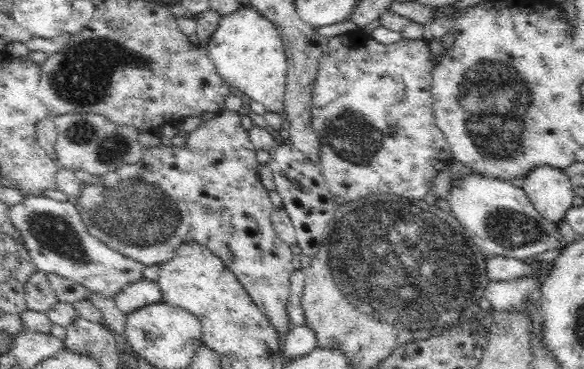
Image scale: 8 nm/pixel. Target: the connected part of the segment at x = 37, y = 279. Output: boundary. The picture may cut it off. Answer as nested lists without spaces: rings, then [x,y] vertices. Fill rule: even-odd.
[[[44,272],[30,273],[30,277],[26,279],[24,290],[26,290],[25,302],[28,310],[45,313],[59,302],[57,295],[50,287],[47,274]]]

